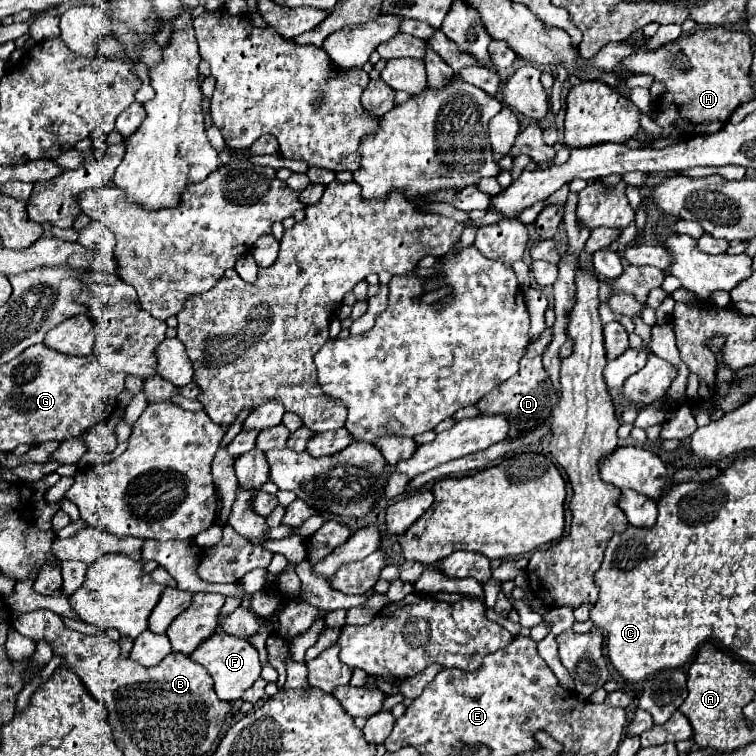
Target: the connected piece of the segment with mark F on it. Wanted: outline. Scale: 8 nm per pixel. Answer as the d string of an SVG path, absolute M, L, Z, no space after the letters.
M215 633L207 641L203 641L191 655L193 661L201 663L209 675L213 677L213 689L223 701L237 701L241 695L259 679L261 675L261 665L259 665L259 655L257 649L239 637L231 637L227 633Z

